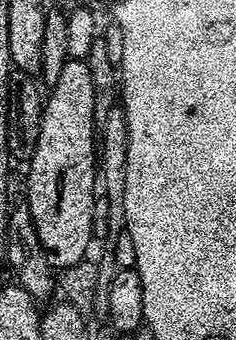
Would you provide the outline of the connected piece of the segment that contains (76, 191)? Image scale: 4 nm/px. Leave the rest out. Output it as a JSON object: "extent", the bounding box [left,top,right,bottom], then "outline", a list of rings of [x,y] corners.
{"extent":[27,60,99,268],"outline":[[[71,60],[67,64],[63,64],[63,73],[59,76],[59,80],[55,80],[55,84],[48,91],[47,97],[43,102],[41,112],[41,127],[39,134],[36,136],[32,144],[33,157],[27,163],[27,201],[29,211],[31,212],[31,220],[35,224],[35,232],[39,232],[39,244],[43,248],[43,252],[47,252],[47,260],[55,268],[67,267],[71,264],[79,264],[86,260],[85,242],[89,242],[89,236],[93,232],[93,208],[95,199],[93,197],[99,194],[99,165],[98,151],[99,146],[95,141],[95,123],[93,121],[93,113],[95,112],[95,86],[91,80],[91,68],[85,60]]]}

